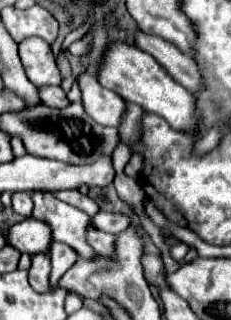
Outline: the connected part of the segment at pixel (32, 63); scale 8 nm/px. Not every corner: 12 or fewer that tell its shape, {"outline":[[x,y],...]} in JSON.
{"outline":[[39,37],[19,43],[33,85],[59,85],[51,47]]}

